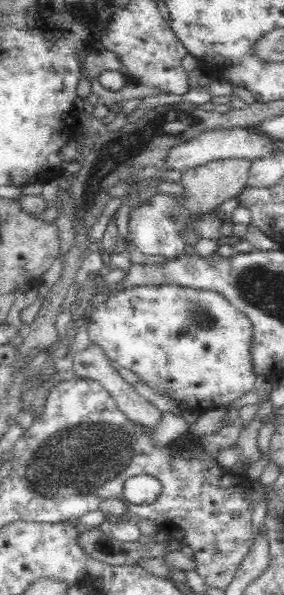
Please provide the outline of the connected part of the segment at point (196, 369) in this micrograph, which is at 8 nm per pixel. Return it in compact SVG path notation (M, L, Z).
M180 285L132 286L112 293L88 316L89 340L100 345L106 356L132 372L158 394L177 400L189 417L195 417L218 406L228 407L236 399L254 391L251 344L252 321L218 292Z

